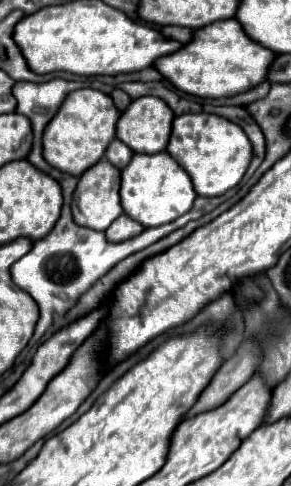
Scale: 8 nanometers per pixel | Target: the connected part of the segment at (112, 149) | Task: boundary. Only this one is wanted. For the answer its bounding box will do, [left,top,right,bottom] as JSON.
[105,140,133,168]

